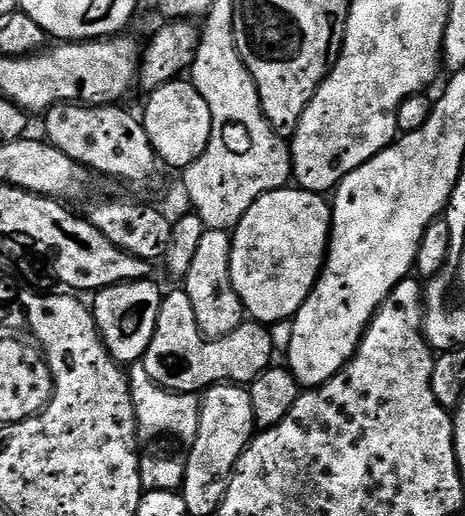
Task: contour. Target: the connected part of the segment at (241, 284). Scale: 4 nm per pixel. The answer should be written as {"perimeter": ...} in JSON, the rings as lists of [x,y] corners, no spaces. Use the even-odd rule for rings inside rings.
{"perimeter":[[[289,185],[283,187],[281,191],[271,191],[262,197],[258,197],[258,201],[254,201],[254,205],[250,205],[250,209],[246,209],[246,213],[242,217],[242,221],[231,232],[232,252],[230,253],[230,277],[234,289],[238,293],[238,297],[242,301],[245,312],[255,322],[271,325],[282,321],[283,319],[291,320],[297,313],[301,305],[306,301],[306,297],[310,297],[310,293],[316,288],[316,282],[320,279],[320,273],[324,270],[324,260],[328,253],[328,237],[332,234],[332,209],[329,200],[323,194],[314,191],[301,191],[295,186]]]}

